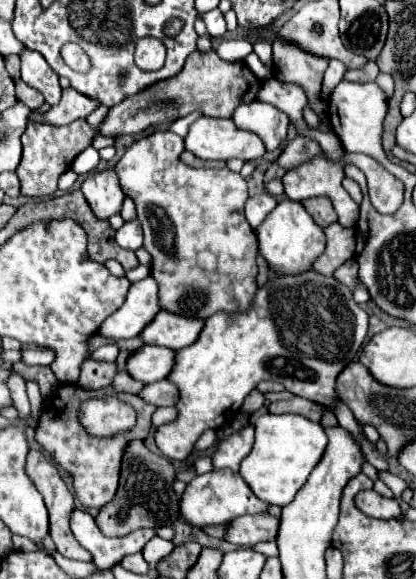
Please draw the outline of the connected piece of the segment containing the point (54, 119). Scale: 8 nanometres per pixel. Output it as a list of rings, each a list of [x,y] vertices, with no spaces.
[[[67,88],[67,90],[63,90],[61,102],[57,106],[51,106],[49,112],[45,112],[45,114],[31,112],[27,122],[65,126],[65,124],[71,124],[73,120],[87,118],[97,106],[99,106],[99,102],[95,98],[89,98],[89,96],[85,96],[73,88]]]

